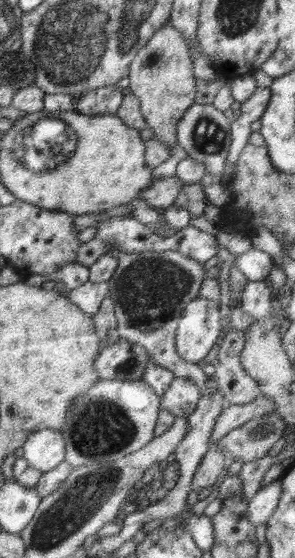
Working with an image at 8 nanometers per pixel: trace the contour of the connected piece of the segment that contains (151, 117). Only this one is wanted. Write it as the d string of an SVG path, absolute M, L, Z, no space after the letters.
M165 24L143 45L129 65L130 80L126 91L140 100L140 111L146 126L154 130L154 138L164 142L172 151L177 146L177 121L184 110L195 100L196 78L192 67L190 50L183 35L171 24Z

